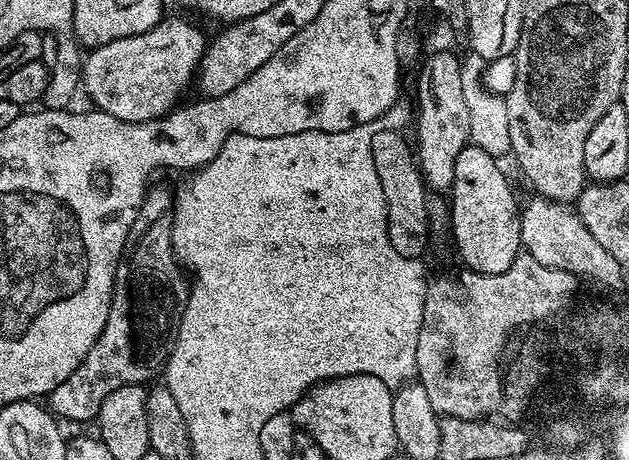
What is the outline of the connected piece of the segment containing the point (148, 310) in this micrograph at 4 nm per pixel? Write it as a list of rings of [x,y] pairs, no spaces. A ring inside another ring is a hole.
[[[150,186],[146,190],[145,198],[141,200],[141,207],[137,211],[137,220],[133,222],[133,228],[129,234],[129,241],[125,244],[125,254],[121,257],[121,262],[117,265],[115,273],[115,281],[113,282],[113,296],[111,297],[111,309],[107,313],[107,325],[103,325],[103,333],[99,333],[99,337],[95,341],[95,345],[91,345],[91,349],[87,353],[87,357],[83,357],[83,361],[79,365],[79,369],[75,369],[75,373],[71,373],[71,377],[67,377],[67,381],[63,381],[63,385],[59,385],[47,397],[48,410],[52,411],[58,420],[66,421],[70,419],[73,423],[89,423],[92,424],[96,420],[99,409],[103,405],[103,401],[107,397],[107,393],[111,393],[113,388],[121,387],[124,383],[140,383],[144,384],[145,379],[153,379],[162,374],[165,370],[165,362],[169,360],[169,354],[173,348],[173,342],[177,339],[177,325],[181,322],[181,312],[185,306],[185,302],[189,300],[190,284],[187,282],[187,275],[177,262],[177,256],[173,253],[173,242],[171,241],[171,229],[173,228],[173,200],[174,196],[169,195],[159,188]]]

